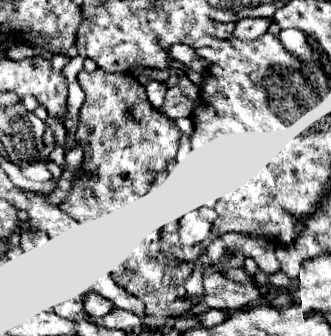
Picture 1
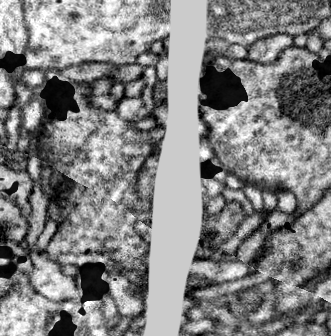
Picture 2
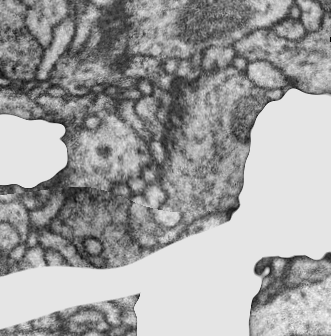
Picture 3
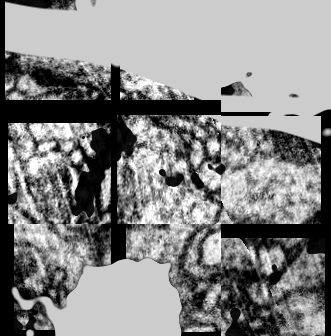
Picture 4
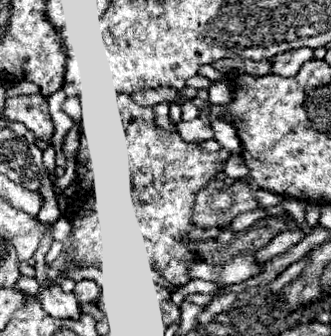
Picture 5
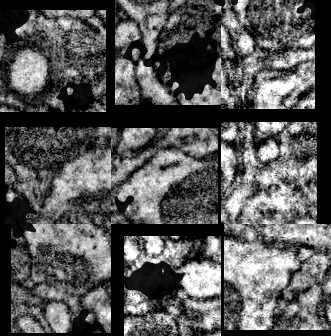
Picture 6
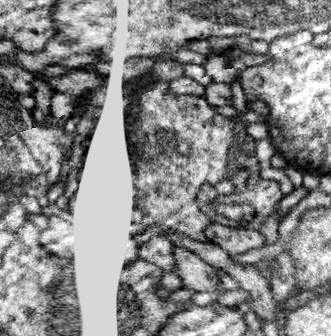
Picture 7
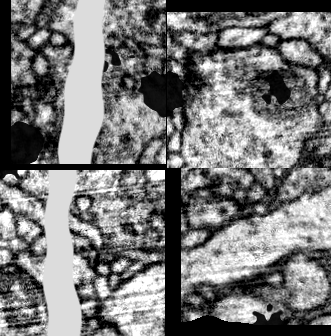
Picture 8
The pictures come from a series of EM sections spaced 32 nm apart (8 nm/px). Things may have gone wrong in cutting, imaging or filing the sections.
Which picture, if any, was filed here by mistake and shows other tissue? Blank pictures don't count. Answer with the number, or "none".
6

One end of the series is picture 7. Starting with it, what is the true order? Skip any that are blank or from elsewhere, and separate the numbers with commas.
7, 2, 5, 4, 1, 8, 3

